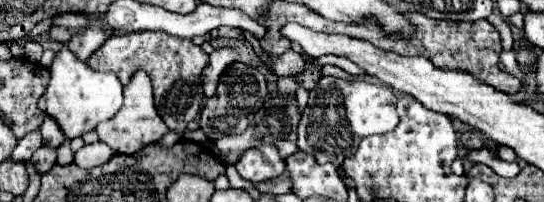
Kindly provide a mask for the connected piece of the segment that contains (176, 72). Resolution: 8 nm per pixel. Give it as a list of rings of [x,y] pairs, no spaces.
[[[131,32],[109,38],[87,64],[99,72],[115,72],[123,86],[129,84],[137,70],[145,70],[153,82],[155,108],[163,122],[177,134],[187,132],[187,124],[197,116],[203,104],[201,72],[207,66],[207,54],[191,40],[181,40],[167,32]]]

